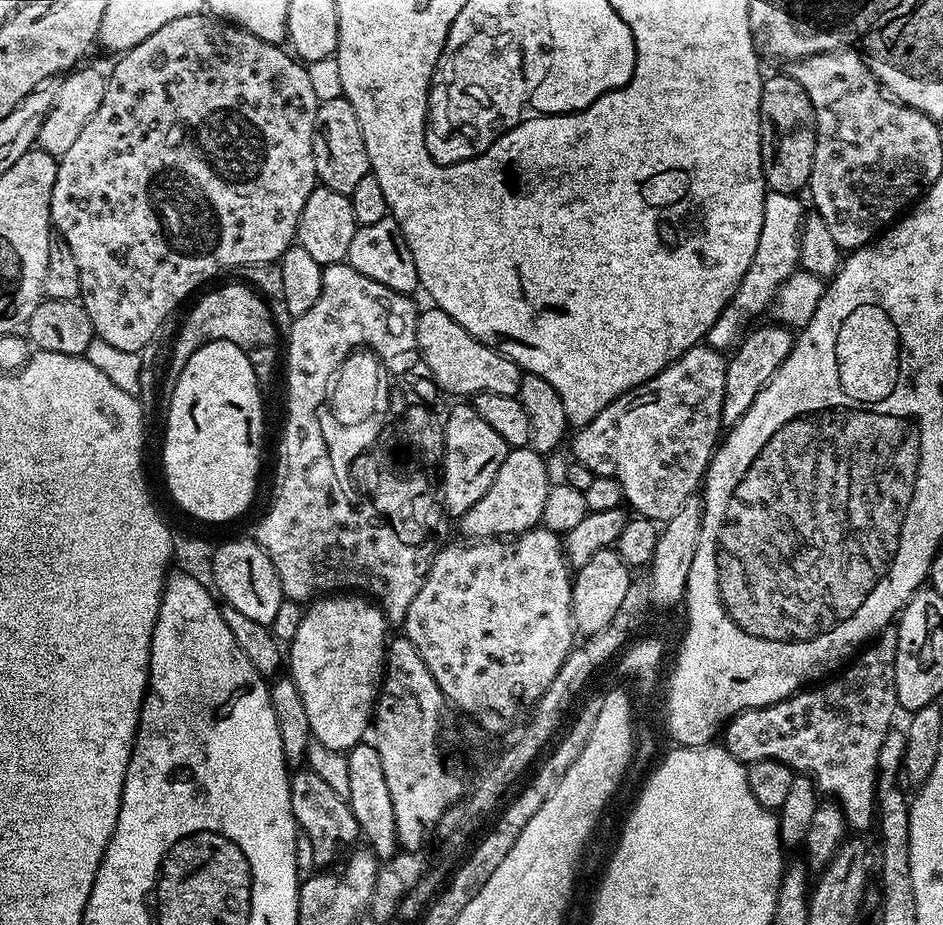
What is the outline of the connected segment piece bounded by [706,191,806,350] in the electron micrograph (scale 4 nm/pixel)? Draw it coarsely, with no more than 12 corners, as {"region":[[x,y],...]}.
{"region":[[765,195],[762,234],[706,337],[731,349],[797,271],[799,195]]}

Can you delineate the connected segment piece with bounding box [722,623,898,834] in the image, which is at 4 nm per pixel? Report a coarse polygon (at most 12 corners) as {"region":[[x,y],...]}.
{"region":[[898,630],[841,671],[728,721],[747,766],[809,776],[873,827],[893,731]]}

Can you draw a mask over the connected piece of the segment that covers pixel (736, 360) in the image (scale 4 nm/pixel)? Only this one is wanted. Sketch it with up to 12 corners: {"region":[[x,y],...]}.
{"region":[[753,327],[727,357],[721,425],[750,410],[786,362],[793,329]]}

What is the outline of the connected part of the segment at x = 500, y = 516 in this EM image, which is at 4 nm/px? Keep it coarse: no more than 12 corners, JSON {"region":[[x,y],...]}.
{"region":[[530,446],[506,454],[490,490],[459,517],[468,538],[537,527],[550,487]]}

